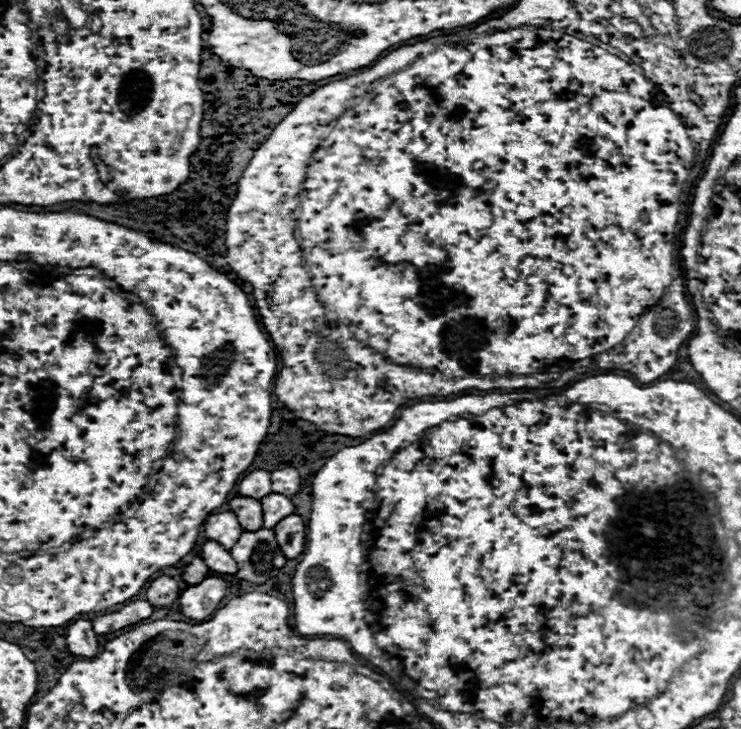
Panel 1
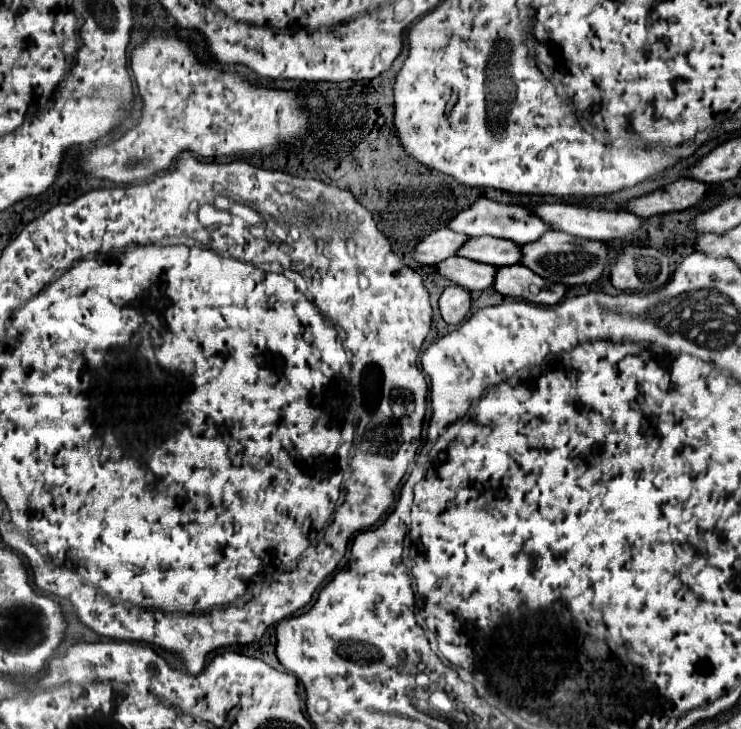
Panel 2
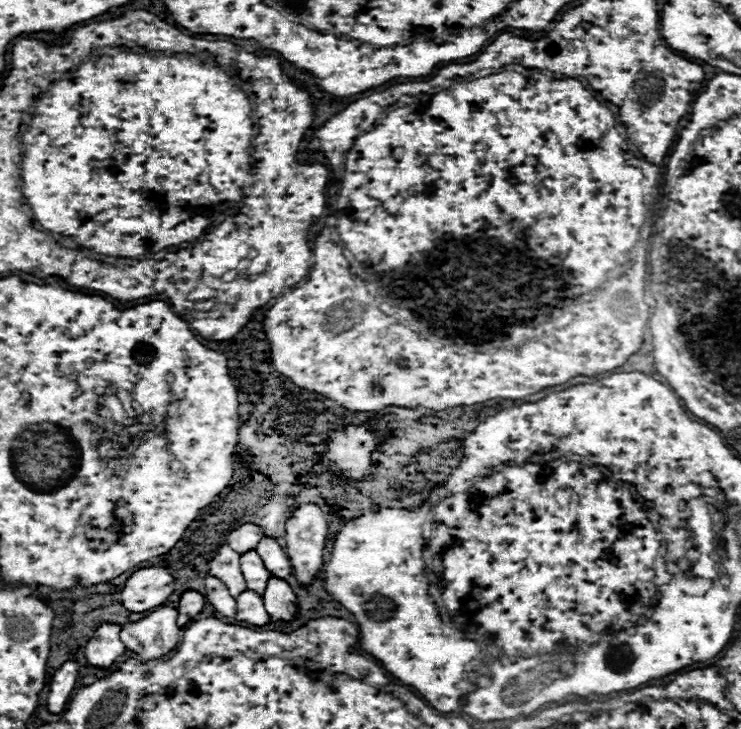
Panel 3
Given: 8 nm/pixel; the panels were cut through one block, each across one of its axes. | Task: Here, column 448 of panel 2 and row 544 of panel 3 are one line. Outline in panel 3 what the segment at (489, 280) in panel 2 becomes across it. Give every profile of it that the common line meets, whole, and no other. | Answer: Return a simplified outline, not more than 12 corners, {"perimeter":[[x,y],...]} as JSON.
{"perimeter":[[264,536],[258,550],[272,576],[288,578],[290,558],[274,538]]}

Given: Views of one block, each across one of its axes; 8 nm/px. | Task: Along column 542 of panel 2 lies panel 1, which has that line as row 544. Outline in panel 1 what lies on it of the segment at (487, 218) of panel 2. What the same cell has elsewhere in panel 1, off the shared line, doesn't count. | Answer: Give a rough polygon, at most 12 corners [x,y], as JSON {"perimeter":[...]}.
{"perimeter":[[212,514],[204,526],[208,540],[226,550],[240,538],[236,514]]}

